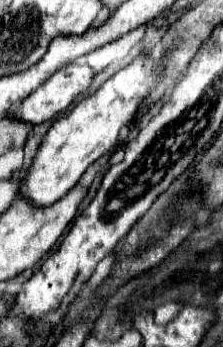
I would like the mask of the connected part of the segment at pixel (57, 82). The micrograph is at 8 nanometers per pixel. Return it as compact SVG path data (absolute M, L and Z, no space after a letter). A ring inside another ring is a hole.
M70 63L68 67L62 67L44 83L44 87L38 87L28 99L22 101L22 107L16 111L18 119L30 121L30 123L44 123L52 119L54 115L62 113L78 95L86 93L94 79L94 69L80 63Z

